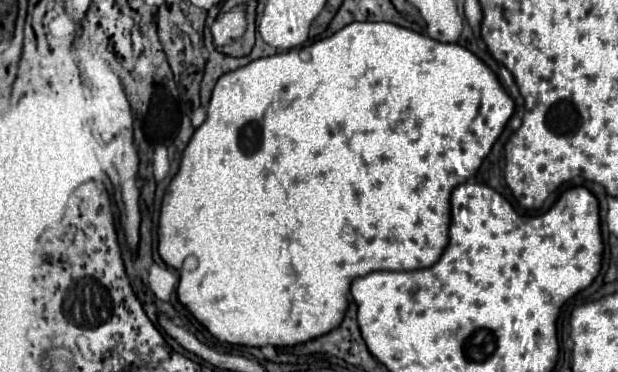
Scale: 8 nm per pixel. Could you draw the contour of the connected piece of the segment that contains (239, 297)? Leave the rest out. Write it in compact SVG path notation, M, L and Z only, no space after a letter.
M350 23L326 39L250 61L248 65L222 75L212 91L208 117L186 145L178 177L168 185L164 207L160 211L162 239L158 227L158 241L162 241L160 257L164 263L176 269L188 255L198 259L196 271L180 271L178 299L216 339L224 343L288 347L332 331L344 319L348 307L346 293L352 279L380 269L424 269L438 261L448 245L450 193L456 185L464 183L478 171L512 113L514 101L508 97L492 69L474 53L458 43L440 43L394 23Z

